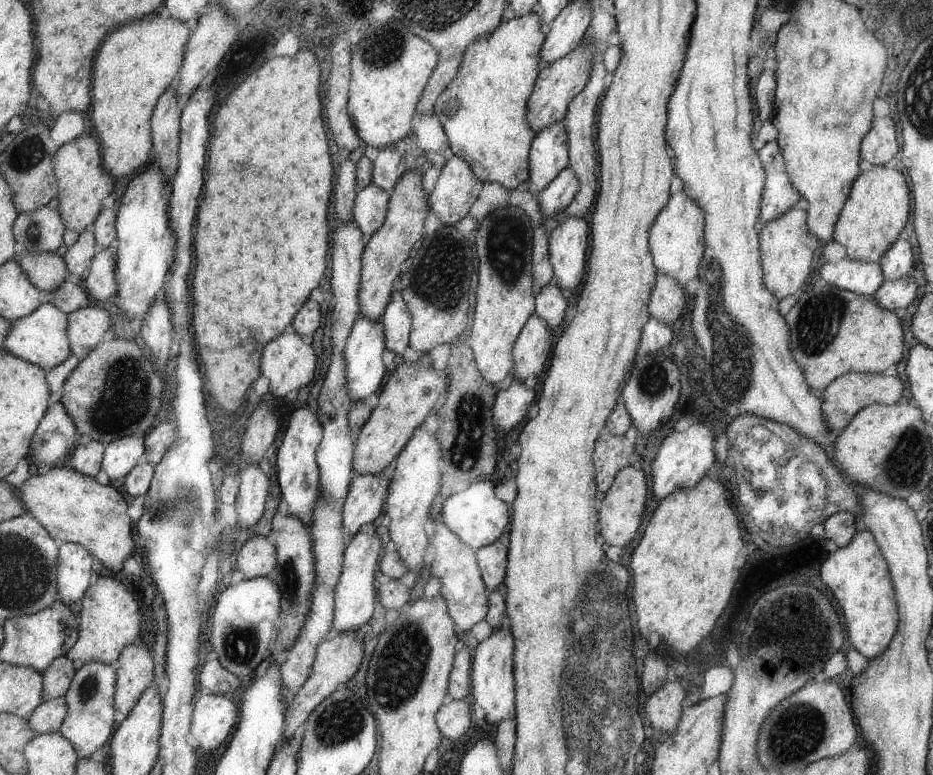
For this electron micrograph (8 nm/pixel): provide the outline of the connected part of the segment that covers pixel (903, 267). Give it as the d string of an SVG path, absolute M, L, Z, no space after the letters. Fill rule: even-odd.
M898 239L892 248L878 260L878 263L880 263L882 274L885 274L885 280L906 278L910 268L914 266L914 254L912 254L910 242Z

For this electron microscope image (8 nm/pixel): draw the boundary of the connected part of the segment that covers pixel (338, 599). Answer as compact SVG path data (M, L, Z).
M358 532L347 543L343 554L342 574L334 588L334 620L332 630L338 634L366 629L371 622L374 608L376 608L376 588L374 588L374 574L378 570L378 556L380 556L380 536L374 532L372 536Z

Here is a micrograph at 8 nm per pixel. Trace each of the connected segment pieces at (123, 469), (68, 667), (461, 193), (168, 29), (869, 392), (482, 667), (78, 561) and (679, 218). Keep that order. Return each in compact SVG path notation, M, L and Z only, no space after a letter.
M126 436L106 445L104 468L111 482L125 477L144 456L144 440Z
M66 656L58 657L44 670L45 700L62 697L72 684L75 673L73 662Z
M454 155L446 161L434 190L430 194L430 210L446 226L460 222L470 206L478 200L482 180L473 172L472 166L462 157Z
M163 14L146 16L138 22L126 24L114 30L114 34L110 34L106 42L102 42L102 48L94 58L94 110L90 114L90 122L96 130L99 142L102 142L102 164L106 172L114 175L114 178L128 178L136 172L141 172L144 166L148 166L152 152L152 140L150 140L152 108L157 105L158 98L165 94L165 90L172 86L172 82L180 77L180 66L185 62L184 44L188 44L186 40L188 40L188 28L184 21Z
M846 373L838 377L822 391L822 414L828 430L842 430L858 412L873 404L893 405L904 392L904 384L898 376L884 374Z
M508 624L500 626L498 630L492 630L488 639L479 642L474 650L473 662L473 696L474 702L482 707L488 724L497 726L502 720L515 718L517 714L516 703L516 675L513 671L513 654L516 652L516 644L512 636L512 630Z
M60 543L58 549L58 596L70 605L82 599L92 580L94 557L78 543Z
M680 190L674 194L674 198L670 198L670 204L666 210L662 210L649 230L649 247L654 255L654 266L658 267L660 274L672 276L678 284L688 284L700 273L705 246L704 210Z

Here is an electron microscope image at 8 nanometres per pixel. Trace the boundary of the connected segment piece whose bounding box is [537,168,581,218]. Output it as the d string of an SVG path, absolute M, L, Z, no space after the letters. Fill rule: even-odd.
M566 168L554 178L542 192L537 195L538 204L548 218L554 218L558 212L574 200L581 189L581 180L574 174L574 170Z

